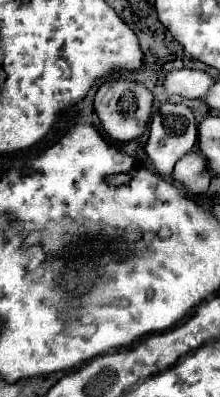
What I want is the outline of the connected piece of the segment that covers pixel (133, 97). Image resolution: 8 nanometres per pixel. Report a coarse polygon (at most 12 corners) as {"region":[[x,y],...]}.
{"region":[[111,78],[93,106],[105,134],[125,144],[147,130],[153,96]]}

